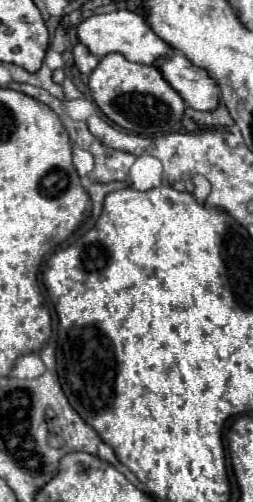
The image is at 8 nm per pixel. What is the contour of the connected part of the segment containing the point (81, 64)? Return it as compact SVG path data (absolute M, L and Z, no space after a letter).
M77 44L77 46L75 46L73 54L75 54L75 66L77 66L83 74L93 72L93 70L95 70L95 66L99 64L99 58L97 58L97 56L93 56L93 54L91 54L85 46L81 46L81 44Z

